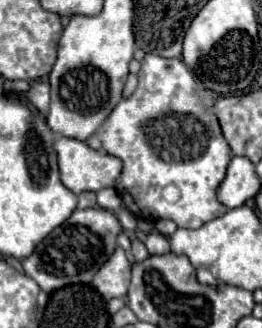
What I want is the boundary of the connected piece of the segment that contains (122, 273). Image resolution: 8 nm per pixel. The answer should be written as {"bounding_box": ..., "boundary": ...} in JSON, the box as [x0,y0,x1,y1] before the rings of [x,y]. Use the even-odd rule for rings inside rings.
{"bounding_box":[92,246,130,302],"boundary":[[[118,246],[114,250],[114,254],[108,258],[108,262],[96,272],[92,284],[106,302],[110,298],[126,296],[128,284],[130,284],[130,262],[128,262],[122,246]]]}

